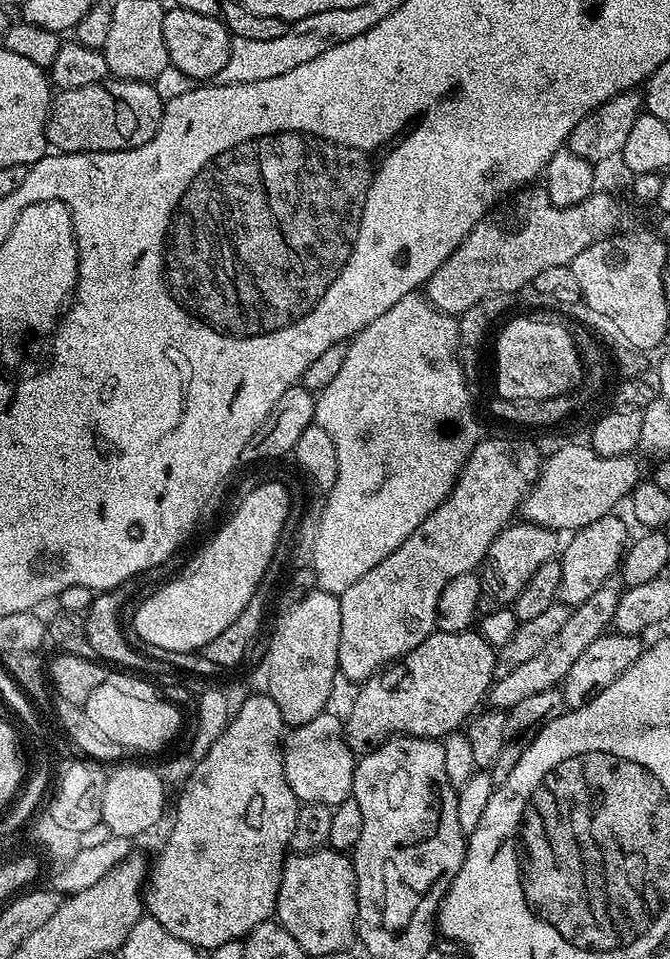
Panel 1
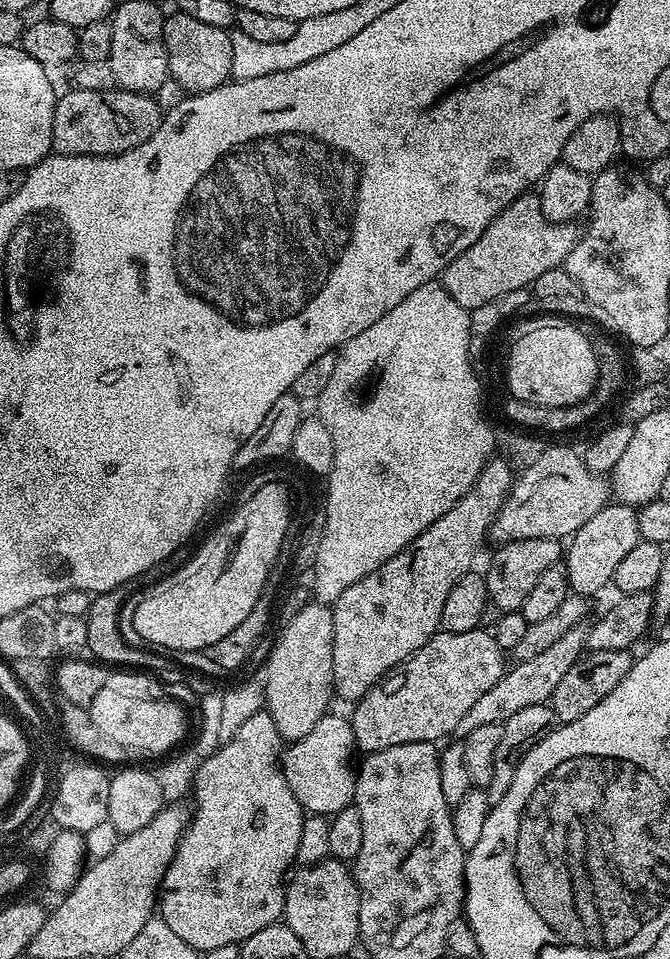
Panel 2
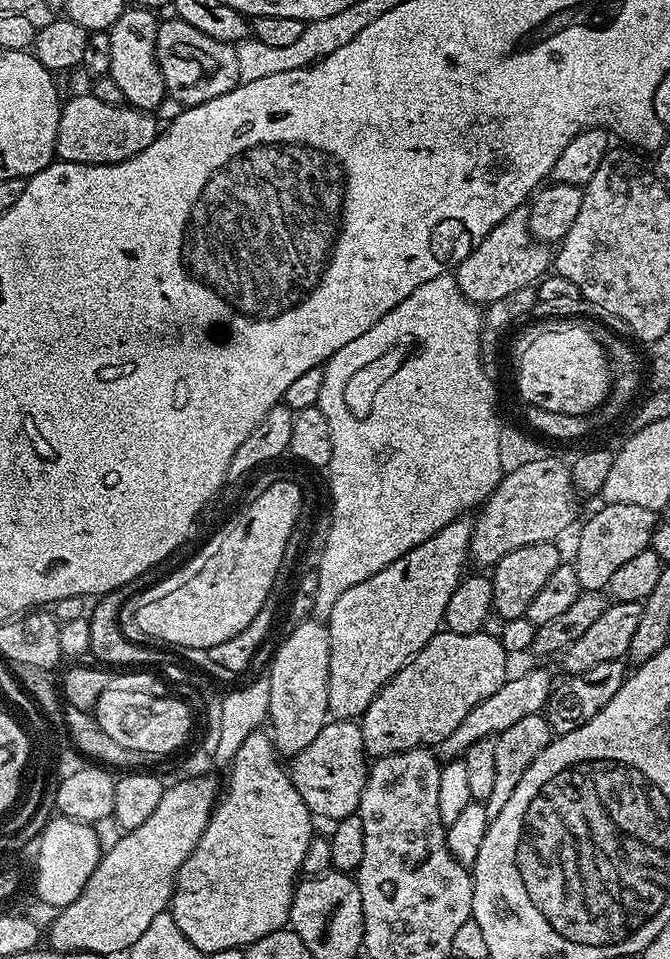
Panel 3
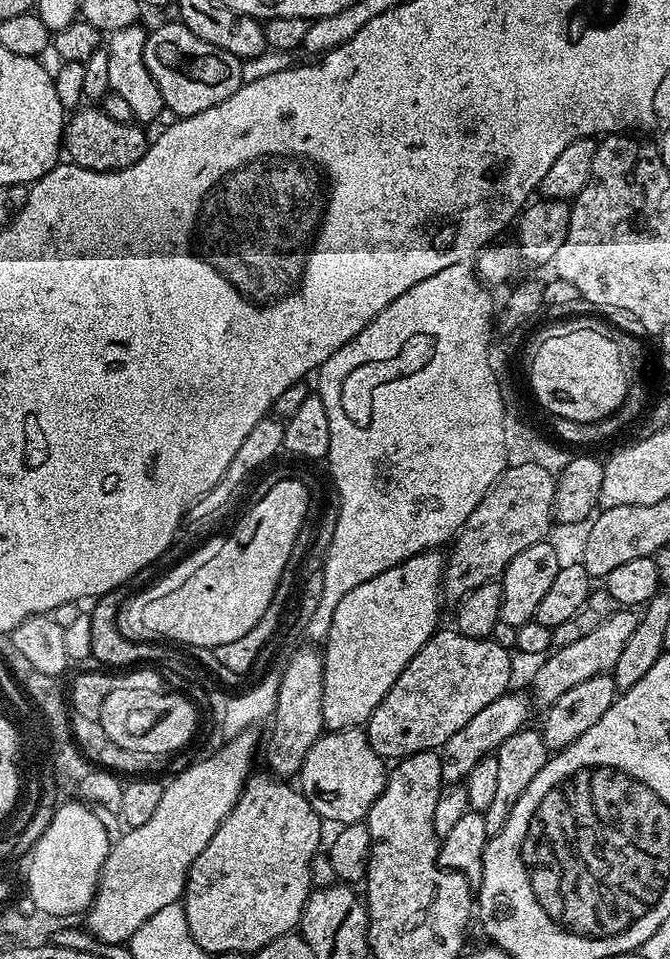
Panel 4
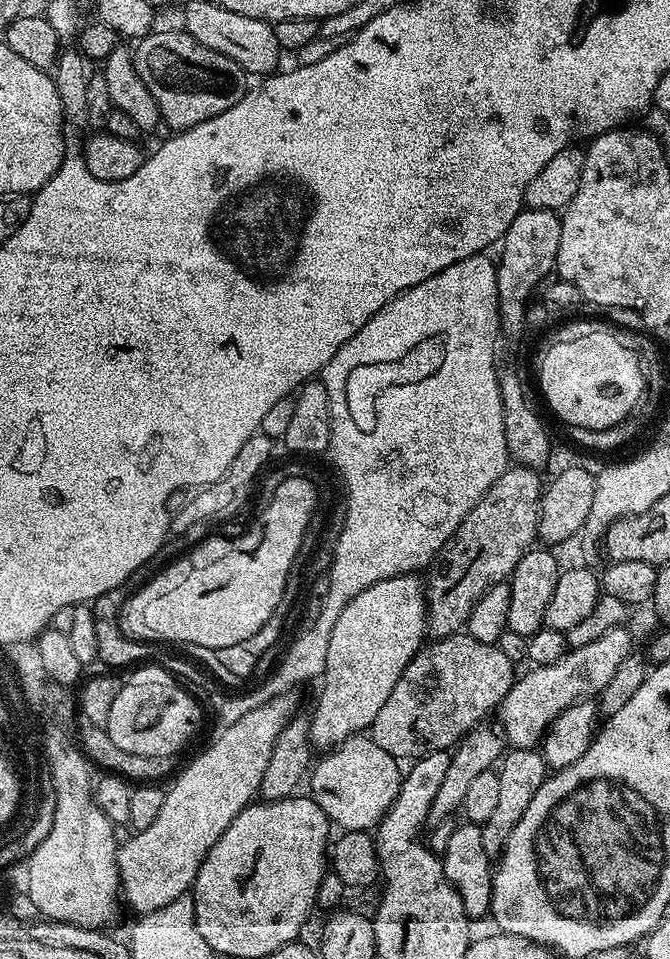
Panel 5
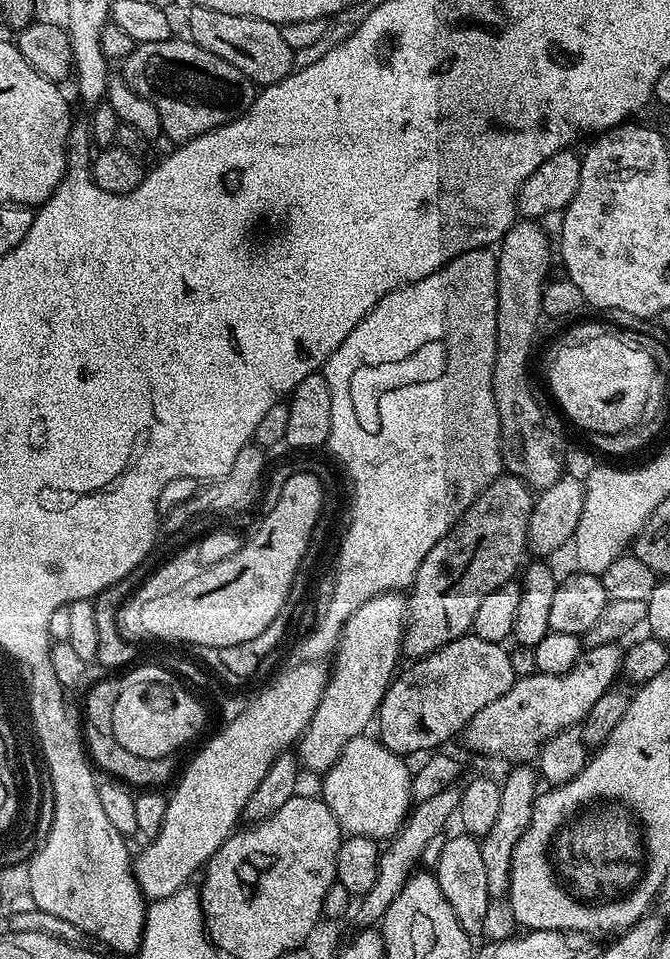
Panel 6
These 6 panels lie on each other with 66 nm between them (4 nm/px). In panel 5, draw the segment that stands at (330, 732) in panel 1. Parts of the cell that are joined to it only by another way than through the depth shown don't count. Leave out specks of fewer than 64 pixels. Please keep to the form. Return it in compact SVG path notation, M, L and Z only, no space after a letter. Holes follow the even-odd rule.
M357 734L346 738L327 754L315 761L314 767L310 772L310 784L312 780L312 792L310 798L322 806L322 810L328 815L329 821L333 825L337 824L337 829L349 832L368 832L375 829L380 820L390 810L394 798L400 789L402 779L401 765L378 742L374 742L371 735Z

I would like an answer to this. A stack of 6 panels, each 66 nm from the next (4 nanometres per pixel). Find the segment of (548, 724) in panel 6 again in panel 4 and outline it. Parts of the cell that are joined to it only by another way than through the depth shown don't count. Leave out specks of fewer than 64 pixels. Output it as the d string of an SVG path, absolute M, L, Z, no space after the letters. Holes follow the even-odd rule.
M619 610L610 614L590 634L583 635L578 642L557 647L551 654L545 655L539 661L539 664L541 663L540 669L537 670L536 677L532 680L531 699L535 703L537 700L541 706L547 706L553 704L558 698L562 698L562 694L566 694L566 690L578 686L578 682L586 682L586 678L611 673L612 667L618 662L618 657L622 654L627 640L630 639L630 634L634 634L637 619L635 611Z

